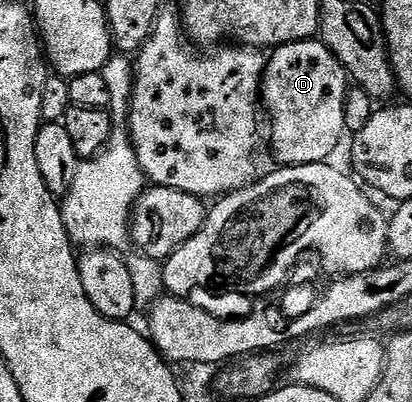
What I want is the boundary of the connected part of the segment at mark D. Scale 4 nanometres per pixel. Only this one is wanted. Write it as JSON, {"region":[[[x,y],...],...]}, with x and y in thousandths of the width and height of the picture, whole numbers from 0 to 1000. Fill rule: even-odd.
{"region":[[[740,95],[733,104],[663,117],[646,182],[636,187],[631,251],[658,286],[684,284],[675,363],[670,353],[670,383],[684,413],[789,403],[828,358],[845,306],[840,204],[837,169],[779,100]]]}

